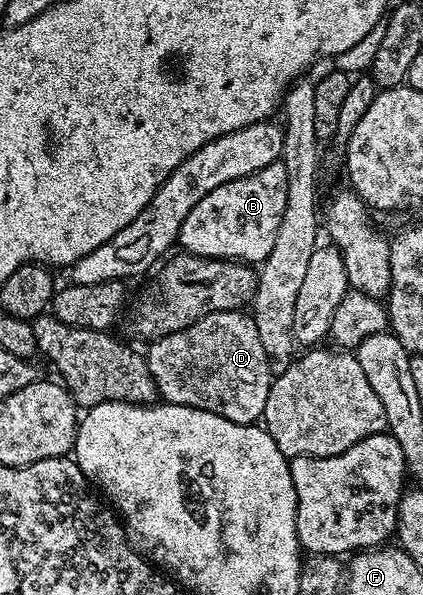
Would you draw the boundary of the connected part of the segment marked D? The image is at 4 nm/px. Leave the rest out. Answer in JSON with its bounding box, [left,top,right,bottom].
[146,309,273,424]

